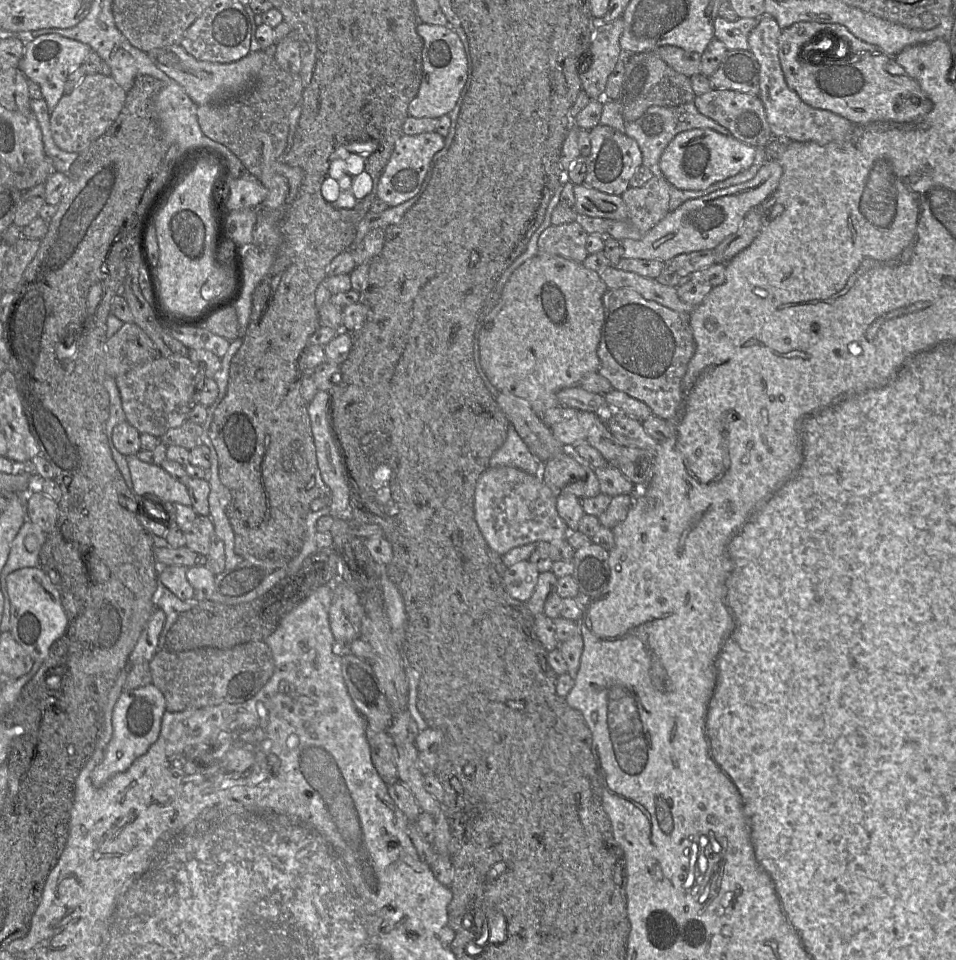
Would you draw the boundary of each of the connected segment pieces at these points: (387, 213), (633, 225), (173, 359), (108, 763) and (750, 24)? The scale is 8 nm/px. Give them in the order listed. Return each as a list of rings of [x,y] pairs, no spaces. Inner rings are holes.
[[[432,162],[428,169],[427,175],[423,181],[420,191],[413,198],[397,205],[391,206],[382,212],[369,211],[358,225],[357,233],[353,242],[353,246],[358,245],[365,235],[375,228],[386,228],[387,226],[398,222],[404,214],[419,200],[426,191],[428,184],[432,178]]]
[[[654,176],[641,187],[629,187],[621,195],[628,211],[628,220],[605,219],[606,236],[618,241],[640,239],[670,211],[670,183]]]
[[[171,355],[140,364],[115,378],[126,420],[140,433],[161,438],[168,430],[180,427],[189,418],[200,379],[198,367],[188,356]]]
[[[153,684],[131,691],[123,690],[113,708],[113,735],[105,750],[105,755],[91,774],[96,788],[100,788],[114,775],[126,771],[132,763],[145,754],[159,738],[163,714],[166,712],[166,699],[163,693]]]
[[[720,16],[714,20],[714,36],[724,43],[728,50],[748,50],[748,36],[757,26],[756,18],[739,18],[728,21]]]

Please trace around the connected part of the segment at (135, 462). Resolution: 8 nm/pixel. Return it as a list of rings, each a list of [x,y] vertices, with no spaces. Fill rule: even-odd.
[[[136,455],[126,457],[133,492],[138,500],[146,500],[148,504],[157,504],[151,502],[151,497],[149,497],[156,496],[173,504],[191,506],[187,486],[172,477],[161,466],[143,462]]]

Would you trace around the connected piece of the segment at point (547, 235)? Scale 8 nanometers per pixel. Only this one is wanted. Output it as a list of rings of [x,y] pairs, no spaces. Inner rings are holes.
[[[576,221],[551,225],[538,238],[538,252],[582,263],[588,256],[587,236],[586,231]]]

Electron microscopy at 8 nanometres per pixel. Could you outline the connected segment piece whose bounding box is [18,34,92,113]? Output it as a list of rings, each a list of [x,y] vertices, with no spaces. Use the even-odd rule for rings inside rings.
[[[58,34],[41,35],[25,44],[24,54],[18,68],[28,80],[32,80],[40,86],[51,113],[65,94],[64,86],[68,76],[84,62],[91,50],[87,44]]]

